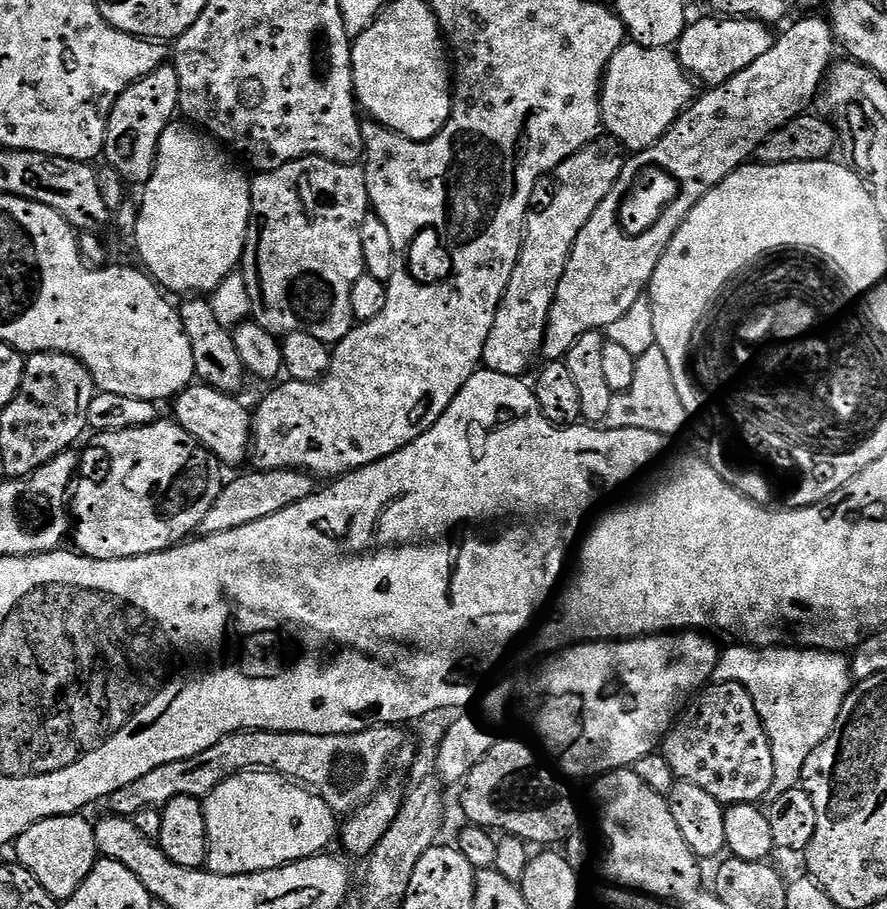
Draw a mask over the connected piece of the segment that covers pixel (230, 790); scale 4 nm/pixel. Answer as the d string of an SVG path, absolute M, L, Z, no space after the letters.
M267 770L239 772L238 775L232 776L226 782L219 784L209 796L203 797L202 803L204 805L204 817L206 818L206 834L208 835L208 862L206 868L209 872L217 872L223 876L237 876L238 874L250 874L262 870L274 870L295 860L305 860L311 856L321 855L327 849L324 847L331 840L335 841L338 836L338 816L337 813L332 811L332 807L317 793L305 788L303 784L297 784L296 781L289 780L286 776L279 776L276 772Z

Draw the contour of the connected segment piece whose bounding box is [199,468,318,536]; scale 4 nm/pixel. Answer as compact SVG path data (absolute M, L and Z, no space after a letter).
M295 468L251 471L234 477L221 487L218 498L214 498L214 506L210 506L206 518L202 518L200 523L199 531L204 536L220 534L222 530L236 530L238 526L250 526L250 522L258 522L258 518L270 518L270 514L278 514L278 510L302 502L318 488L317 481L309 473Z

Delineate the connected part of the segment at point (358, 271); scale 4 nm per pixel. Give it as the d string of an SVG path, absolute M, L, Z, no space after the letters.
M301 156L299 160L287 160L279 168L264 170L256 176L253 175L250 183L252 186L252 221L248 223L242 271L246 278L246 290L250 290L251 319L277 338L282 338L289 332L309 332L323 344L336 345L346 334L350 334L354 326L350 310L350 289L354 286L354 282L358 282L358 278L366 274L362 258L360 227L365 218L370 215L370 205L363 167L356 164L336 164L333 160L323 160L320 156Z

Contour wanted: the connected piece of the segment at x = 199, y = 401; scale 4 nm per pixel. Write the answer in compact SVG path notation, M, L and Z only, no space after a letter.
M196 382L185 388L174 400L176 423L224 466L240 464L243 460L247 461L250 456L253 413L249 409L247 412L236 399L235 395L219 392L208 384Z

